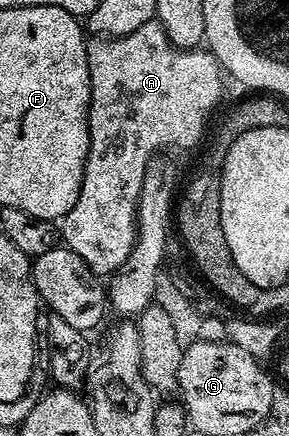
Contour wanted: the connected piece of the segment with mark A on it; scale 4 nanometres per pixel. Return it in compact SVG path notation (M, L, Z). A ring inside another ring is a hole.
M157 19L123 37L91 36L86 43L86 54L90 76L90 146L80 195L72 211L60 221L60 241L65 248L76 251L95 275L113 275L126 262L134 246L138 196L148 163L169 145L174 149L190 149L201 139L206 120L222 97L224 70L205 48L189 51L175 48Z

